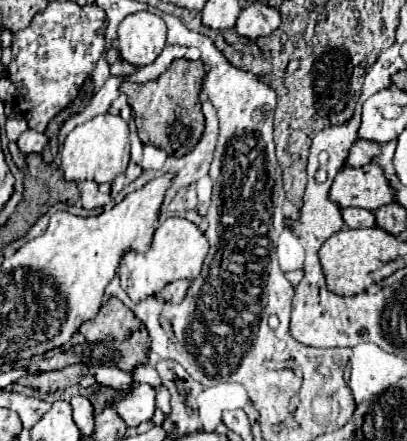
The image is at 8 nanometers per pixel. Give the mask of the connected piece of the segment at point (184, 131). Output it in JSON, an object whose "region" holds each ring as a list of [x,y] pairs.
{"region":[[[176,59],[168,67],[168,71],[154,81],[148,81],[142,85],[136,85],[130,81],[122,83],[120,91],[128,95],[128,103],[136,117],[138,135],[144,145],[160,147],[174,157],[184,157],[196,147],[204,131],[204,115],[198,99],[204,75],[206,71],[202,61]]]}

